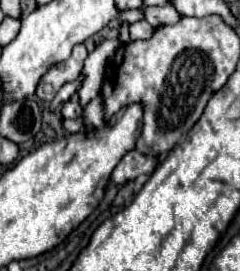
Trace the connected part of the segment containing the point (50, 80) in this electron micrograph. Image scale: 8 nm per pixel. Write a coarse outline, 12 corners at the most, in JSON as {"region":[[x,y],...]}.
{"region":[[85,45],[53,65],[37,85],[37,97],[51,102],[65,83],[81,75]]}

